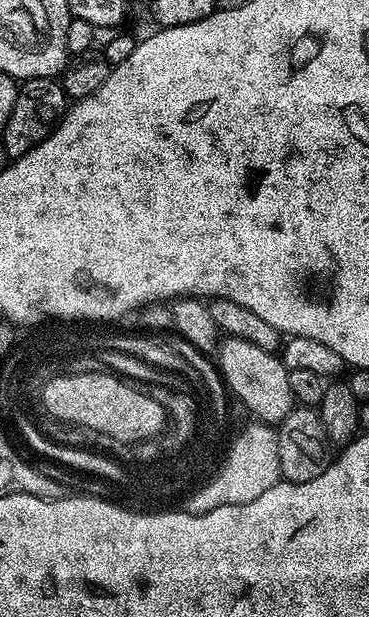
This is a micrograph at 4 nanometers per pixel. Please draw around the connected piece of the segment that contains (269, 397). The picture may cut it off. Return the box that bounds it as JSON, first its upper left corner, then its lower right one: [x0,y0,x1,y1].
[216,336,296,427]

